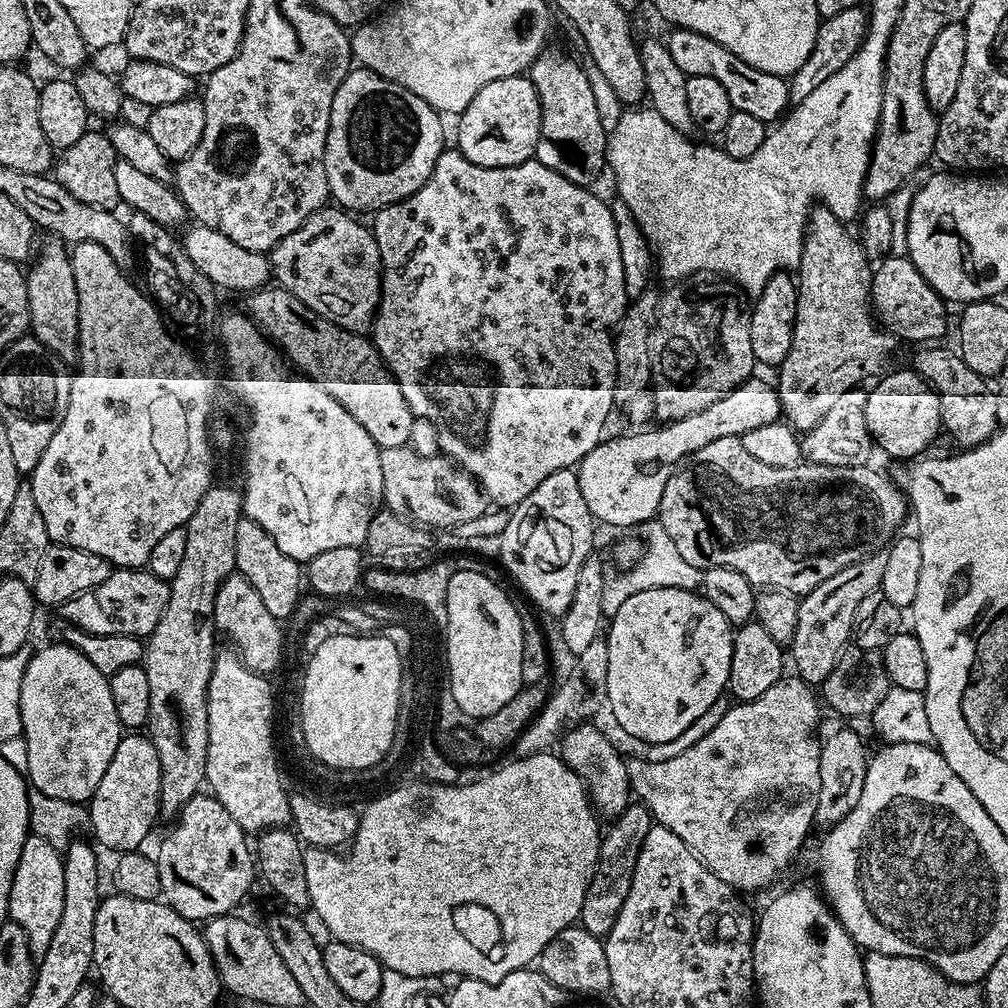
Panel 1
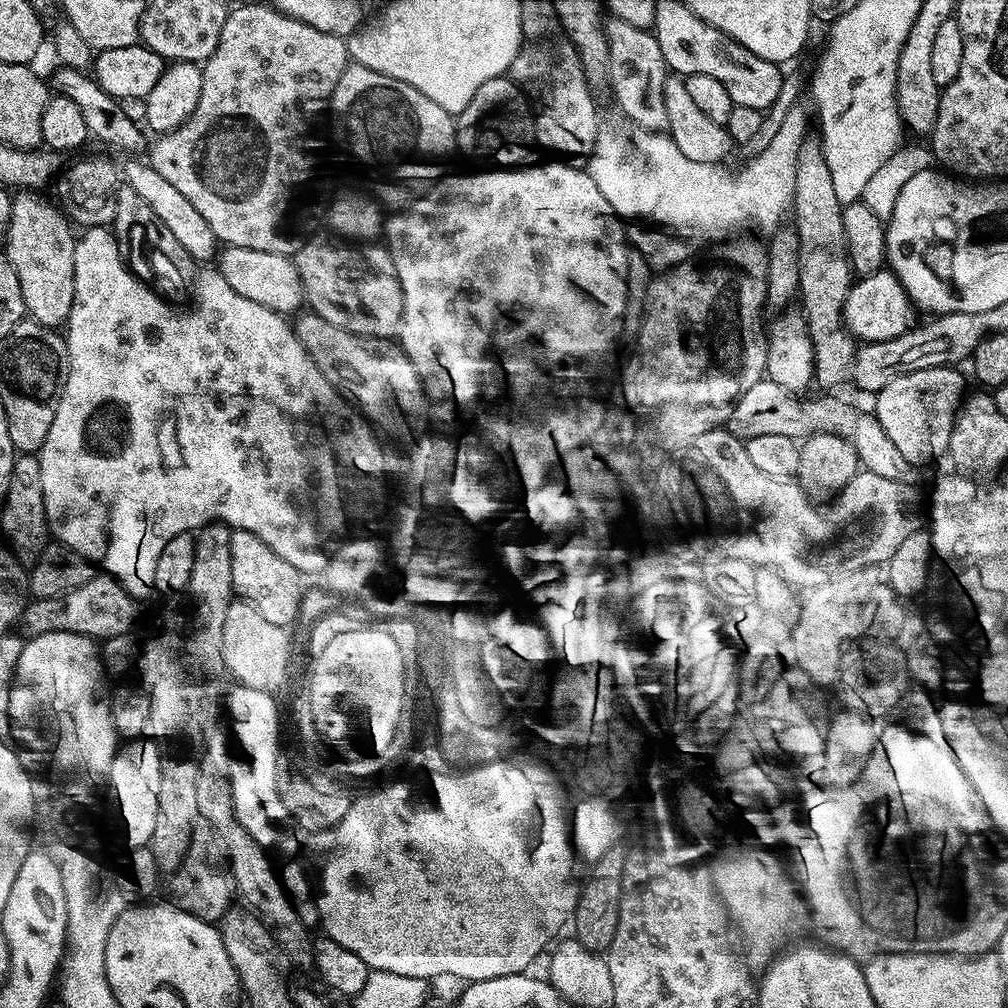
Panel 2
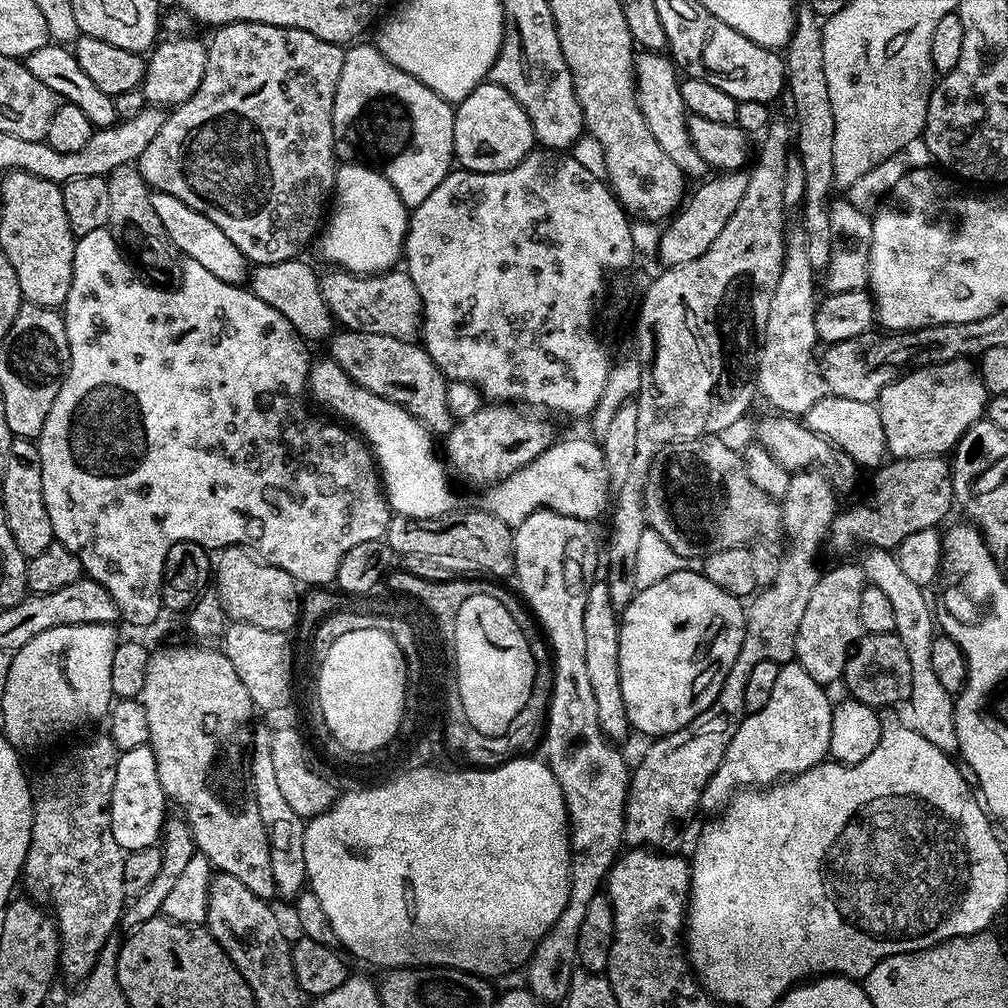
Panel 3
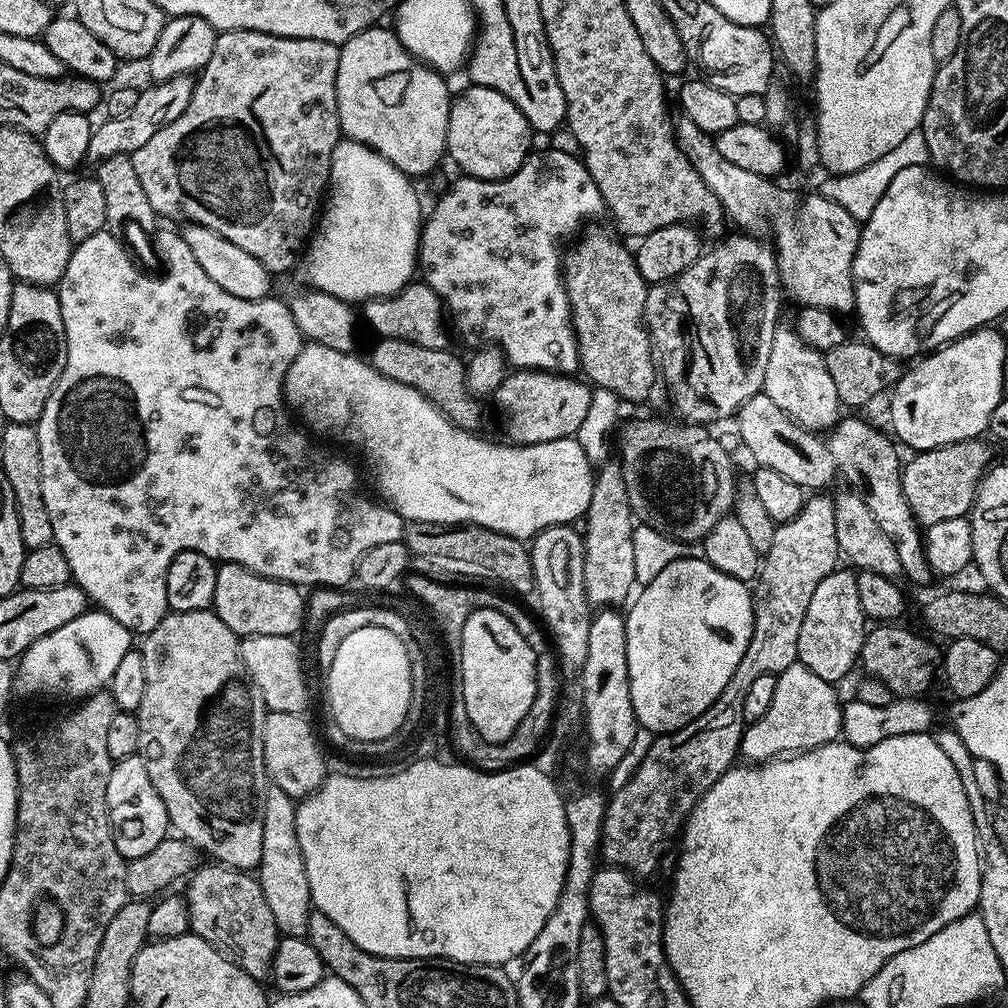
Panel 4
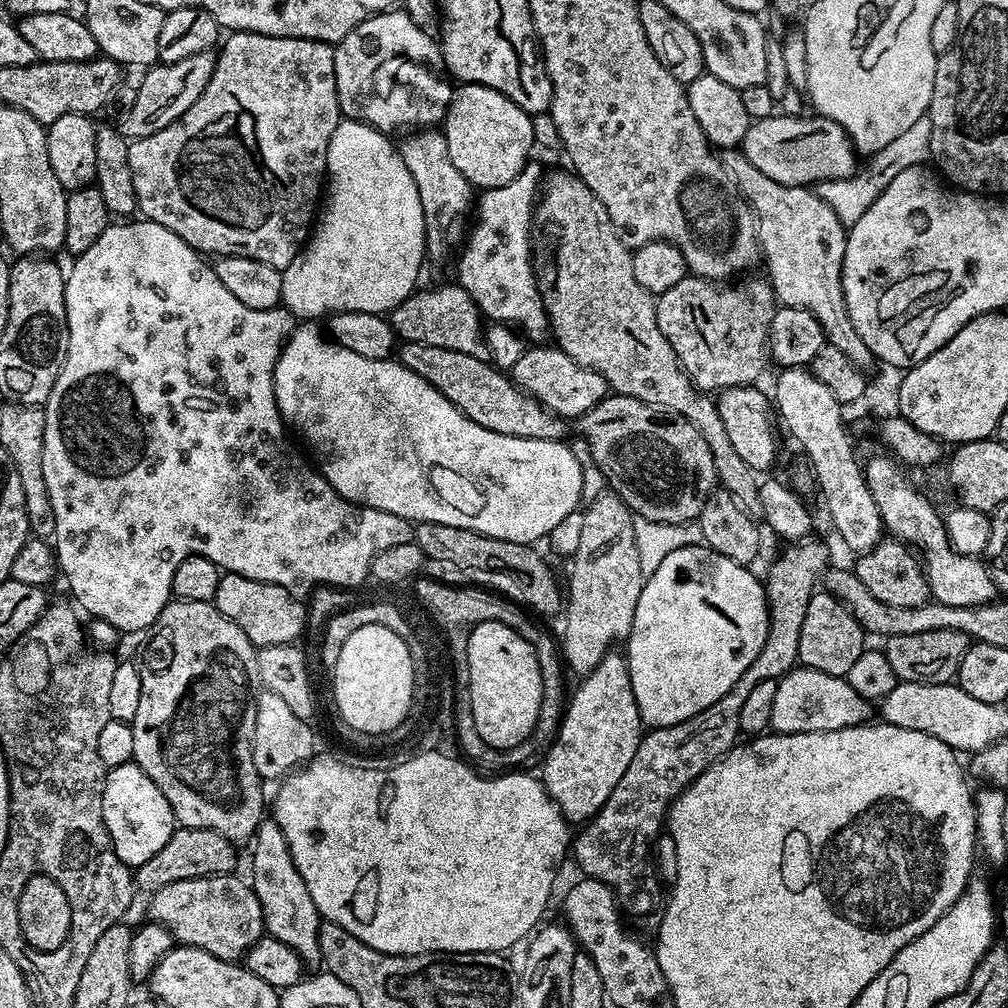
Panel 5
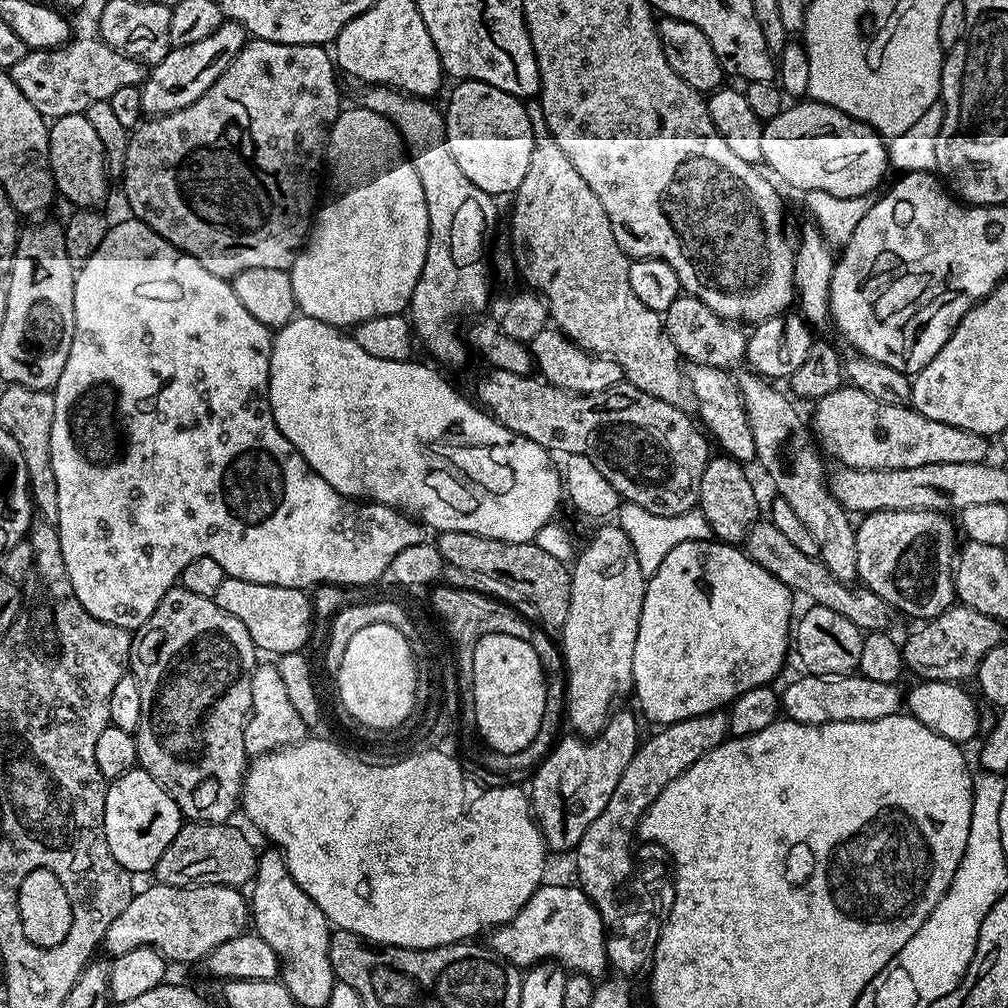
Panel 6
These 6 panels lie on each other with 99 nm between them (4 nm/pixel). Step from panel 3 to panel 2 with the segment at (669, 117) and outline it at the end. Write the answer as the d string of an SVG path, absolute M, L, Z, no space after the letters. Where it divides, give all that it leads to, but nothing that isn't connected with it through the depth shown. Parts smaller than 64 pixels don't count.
M609 19L604 25L608 39L608 74L606 84L612 87L612 96L624 111L627 123L647 132L664 132L666 122L666 78L670 75L668 63L662 58L662 46L647 28L630 26L630 22Z

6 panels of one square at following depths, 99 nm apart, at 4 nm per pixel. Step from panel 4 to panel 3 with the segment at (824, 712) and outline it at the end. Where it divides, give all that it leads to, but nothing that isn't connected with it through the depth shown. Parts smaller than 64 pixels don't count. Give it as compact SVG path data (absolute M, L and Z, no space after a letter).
M789 662L783 665L778 674L778 682L774 682L774 694L766 702L766 706L762 706L757 712L748 712L736 728L734 738L730 742L730 746L724 755L724 761L722 761L719 770L717 770L716 775L712 778L710 792L713 792L716 796L720 796L727 790L727 788L733 787L732 789L735 789L737 786L752 786L748 784L754 783L755 780L760 783L757 785L768 786L773 782L779 781L781 778L791 778L799 773L805 772L806 770L810 770L815 764L821 763L821 761L827 757L824 755L829 755L830 752L830 730L832 729L832 709L834 707L833 701L828 701L828 696L824 692L827 692L825 685L819 684L814 678L810 678L810 674L806 674L806 670L799 662Z

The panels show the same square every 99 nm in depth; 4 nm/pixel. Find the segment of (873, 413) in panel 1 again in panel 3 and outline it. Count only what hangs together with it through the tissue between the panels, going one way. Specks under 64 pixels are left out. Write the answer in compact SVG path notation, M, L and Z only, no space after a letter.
M971 359L931 364L928 368L919 368L917 372L906 374L900 380L886 386L878 401L882 426L888 439L887 449L896 458L938 456L947 453L955 449L964 431L985 415L989 399L990 394L984 389L977 365Z

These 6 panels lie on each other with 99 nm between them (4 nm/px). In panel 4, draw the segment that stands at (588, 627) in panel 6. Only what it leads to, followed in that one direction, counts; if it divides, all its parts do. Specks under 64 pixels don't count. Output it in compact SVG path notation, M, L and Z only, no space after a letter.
M609 462L599 465L590 494L588 515L583 517L583 524L585 594L589 605L620 606L624 599L627 601L633 595L636 571L632 537L634 517L619 463Z

